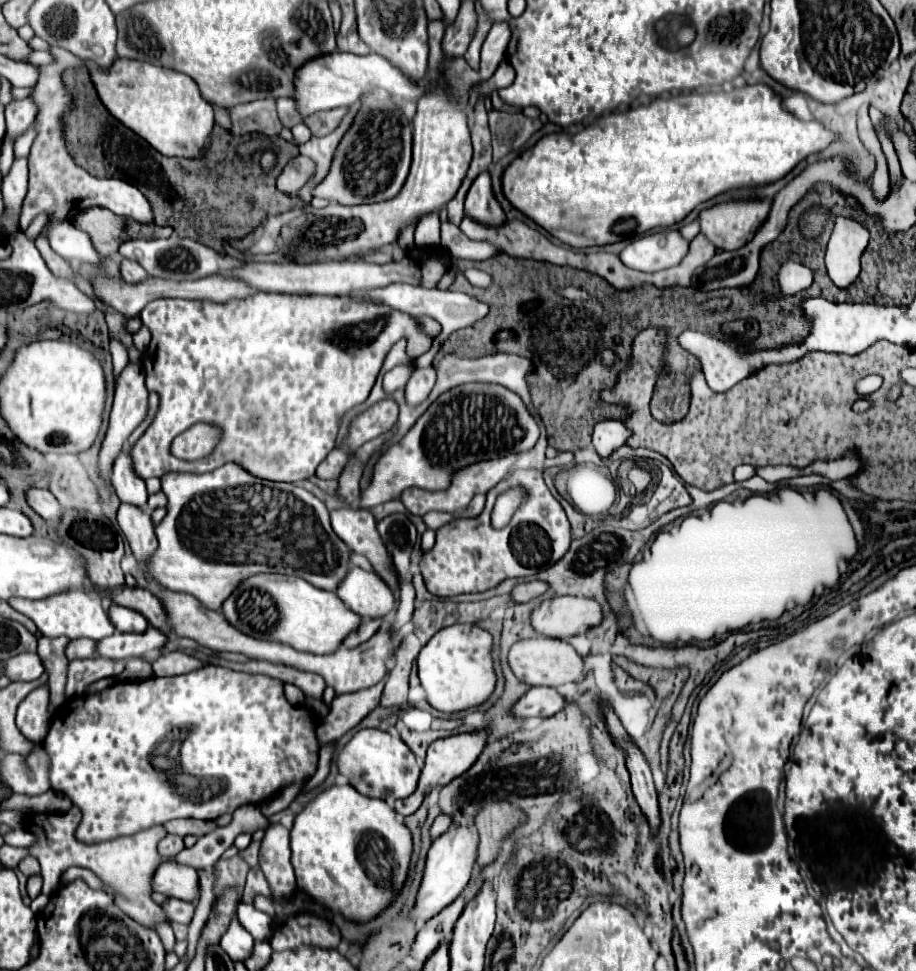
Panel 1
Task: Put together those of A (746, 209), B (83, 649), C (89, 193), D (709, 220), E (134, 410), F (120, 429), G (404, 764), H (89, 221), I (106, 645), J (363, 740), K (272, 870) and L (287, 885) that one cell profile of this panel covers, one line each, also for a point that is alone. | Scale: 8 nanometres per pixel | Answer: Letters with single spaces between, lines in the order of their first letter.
A D
B
C
E F
G J
H
I
K L

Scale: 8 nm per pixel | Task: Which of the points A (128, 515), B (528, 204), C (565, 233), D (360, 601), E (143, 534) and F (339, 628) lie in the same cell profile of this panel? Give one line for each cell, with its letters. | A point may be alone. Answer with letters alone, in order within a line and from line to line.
A E
B C
D
F

